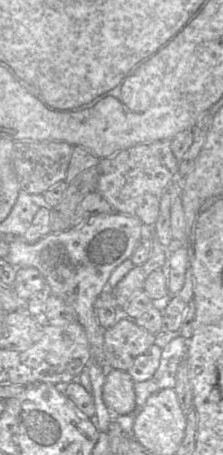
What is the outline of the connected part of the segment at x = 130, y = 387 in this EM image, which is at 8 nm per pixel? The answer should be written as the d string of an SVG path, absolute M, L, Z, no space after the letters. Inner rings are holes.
M109 370L102 388L102 400L114 416L135 415L134 385L136 382L125 371Z

